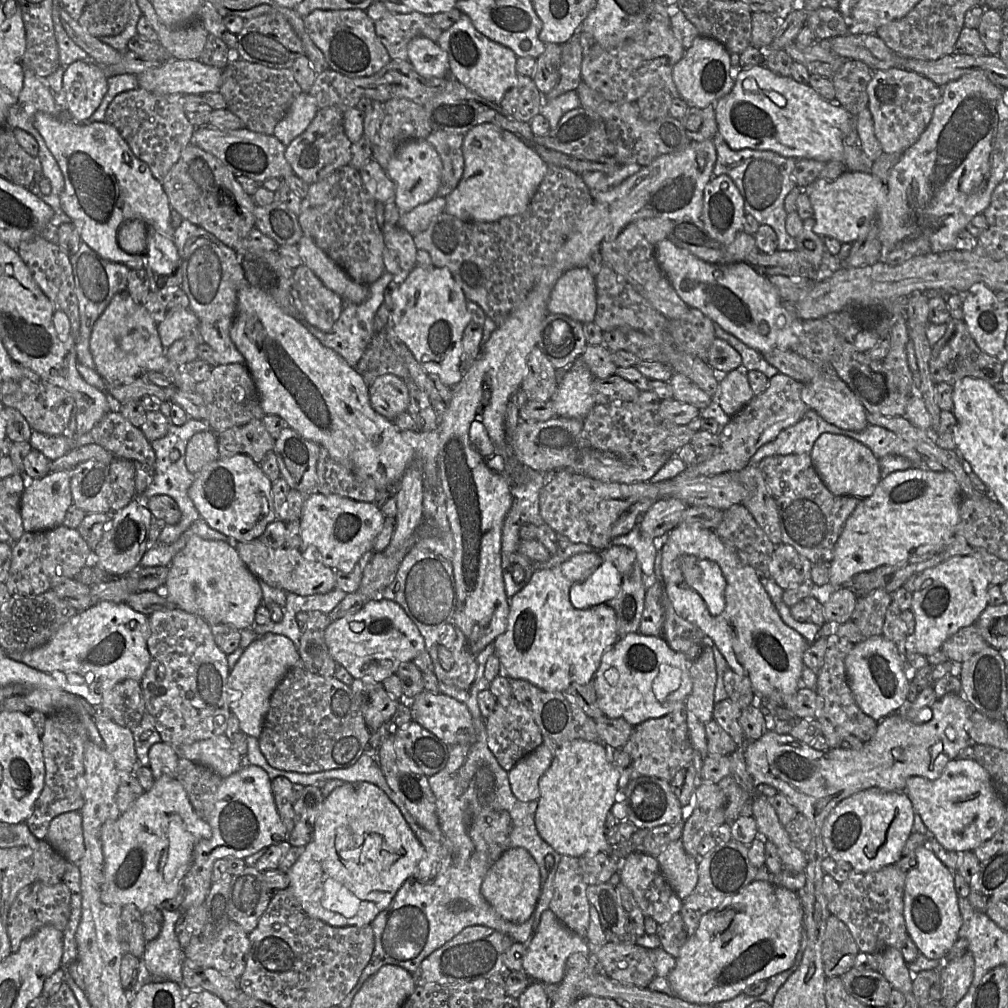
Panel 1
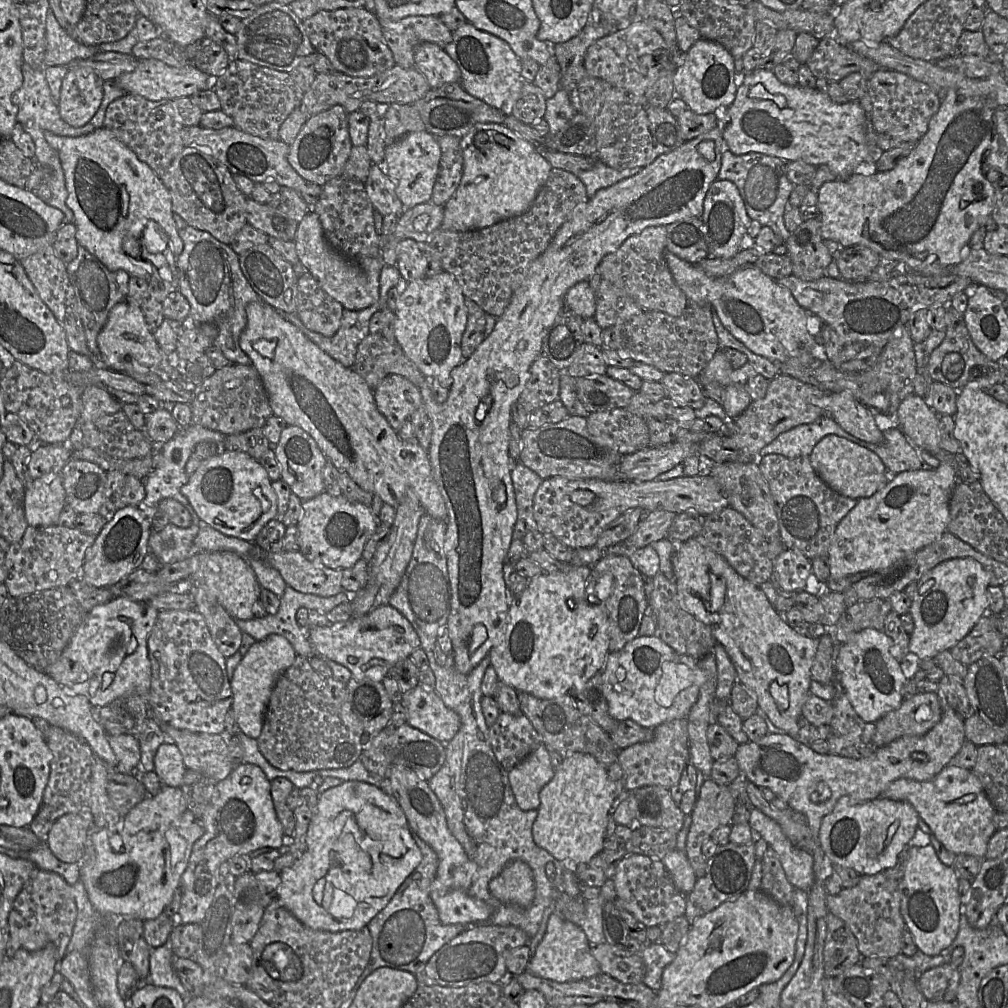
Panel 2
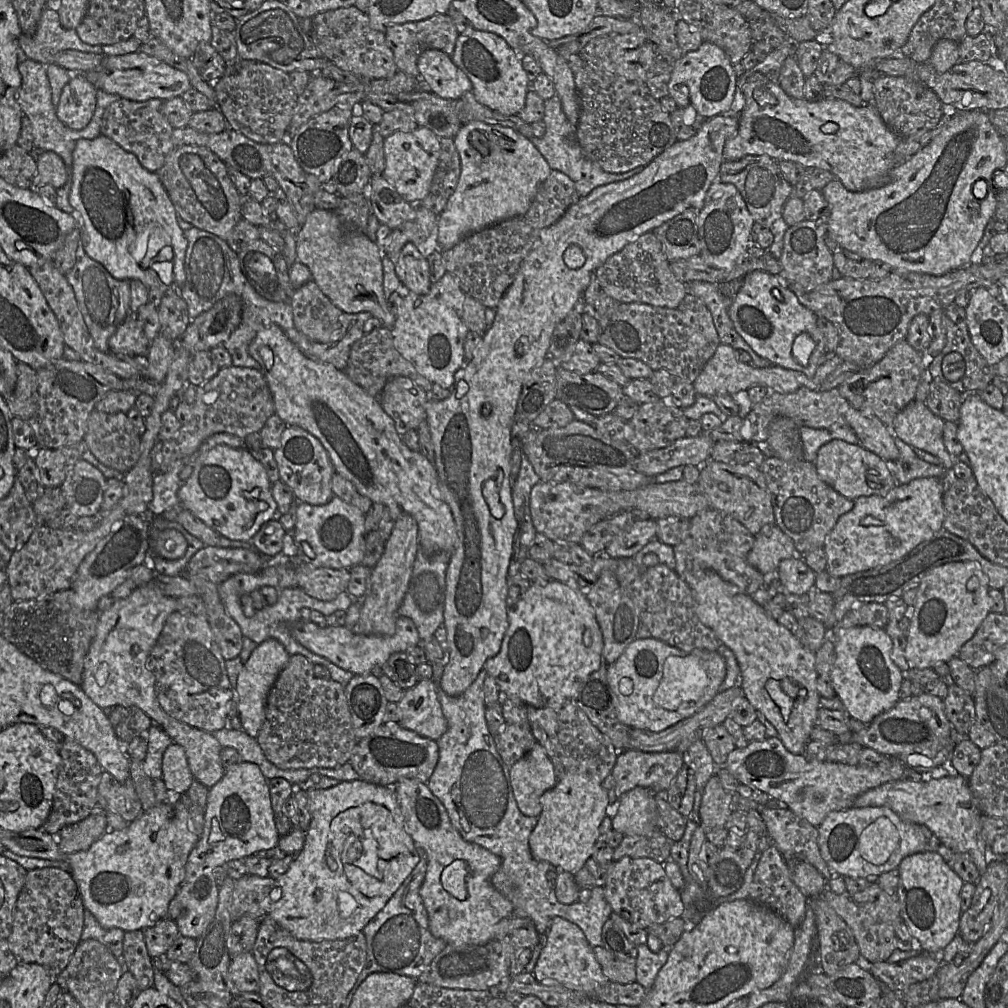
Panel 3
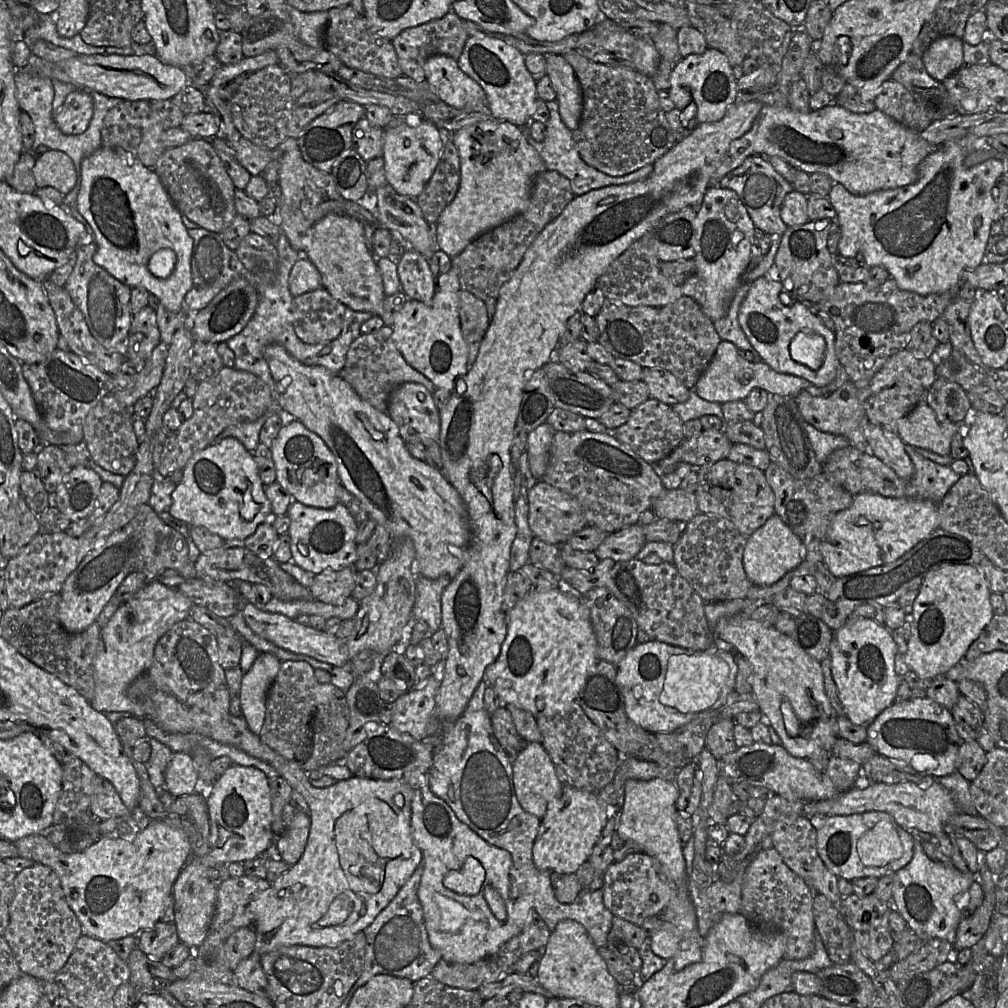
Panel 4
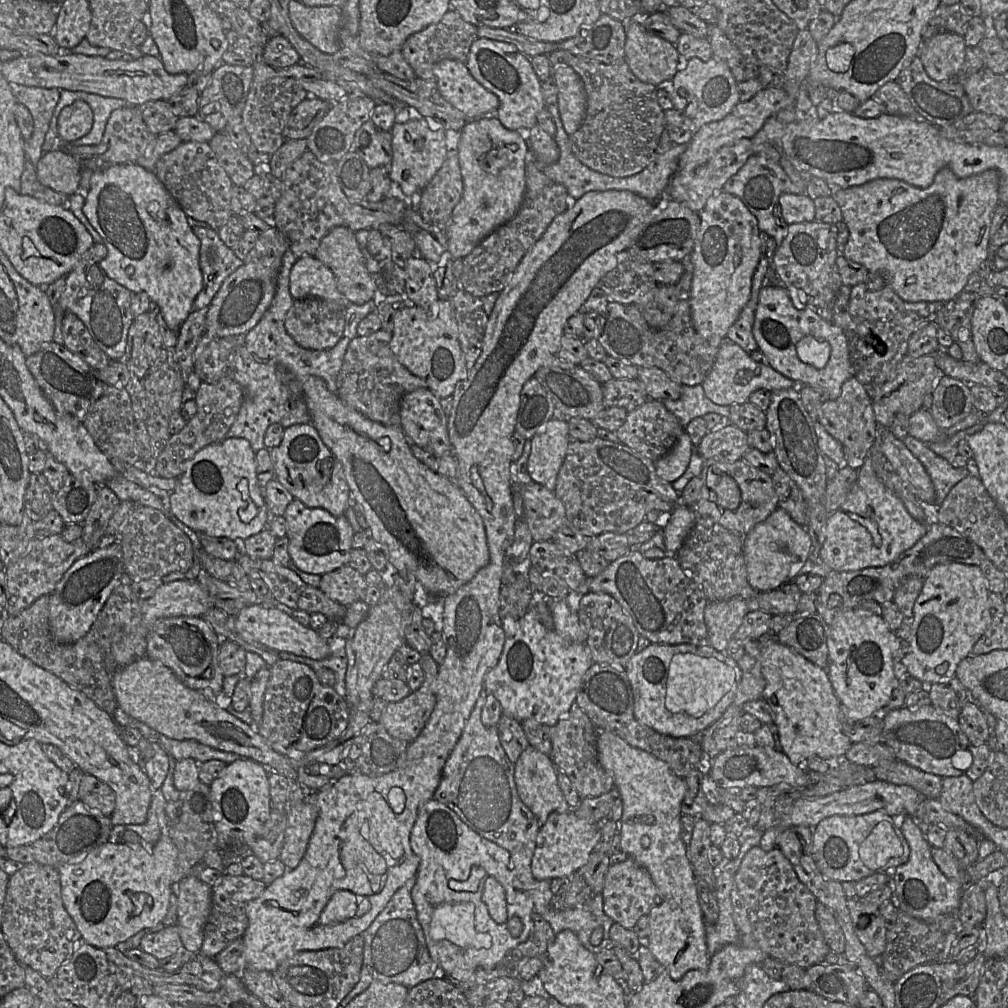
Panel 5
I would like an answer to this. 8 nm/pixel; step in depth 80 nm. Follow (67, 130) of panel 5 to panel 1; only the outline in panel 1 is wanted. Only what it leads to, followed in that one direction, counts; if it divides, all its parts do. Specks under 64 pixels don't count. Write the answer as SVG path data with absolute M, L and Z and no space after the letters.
M75 61L63 74L63 89L55 95L56 104L76 122L90 118L108 90L108 78L93 61Z

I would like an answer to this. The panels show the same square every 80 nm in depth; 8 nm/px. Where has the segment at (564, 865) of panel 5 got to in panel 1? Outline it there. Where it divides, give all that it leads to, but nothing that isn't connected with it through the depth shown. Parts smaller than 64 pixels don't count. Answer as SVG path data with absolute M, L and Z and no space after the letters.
M577 739L559 747L557 749L555 757L553 758L551 766L539 780L540 797L538 799L538 808L535 815L535 825L541 838L544 841L546 841L561 856L567 855L580 858L580 857L592 857L600 852L606 852L609 854L609 851L611 851L612 847L608 844L606 839L605 822L607 814L611 811L612 806L615 803L617 793L619 797L620 789L618 787L618 781L620 779L621 773L622 772L618 768L616 768L608 759L606 745L602 742L591 742Z

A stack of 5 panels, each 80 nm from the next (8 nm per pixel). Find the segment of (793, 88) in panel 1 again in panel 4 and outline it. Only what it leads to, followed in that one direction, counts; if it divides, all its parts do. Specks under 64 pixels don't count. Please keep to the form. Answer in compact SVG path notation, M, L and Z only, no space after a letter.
M832 102L819 110L801 113L789 106L762 105L751 129L731 142L711 179L710 187L720 186L725 175L741 166L750 156L778 156L810 175L816 172L826 174L833 182L842 184L850 193L862 195L914 183L918 178L919 164L938 147L924 140L920 132L896 122L878 109L869 113L853 113L839 103Z

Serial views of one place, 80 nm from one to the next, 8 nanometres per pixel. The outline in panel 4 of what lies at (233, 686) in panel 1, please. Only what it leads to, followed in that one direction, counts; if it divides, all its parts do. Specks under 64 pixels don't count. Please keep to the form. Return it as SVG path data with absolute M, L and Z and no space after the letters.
M259 653L248 672L243 674L239 689L241 715L247 722L247 728L256 735L260 734L266 713L266 699L268 690L277 676L281 661L270 653Z

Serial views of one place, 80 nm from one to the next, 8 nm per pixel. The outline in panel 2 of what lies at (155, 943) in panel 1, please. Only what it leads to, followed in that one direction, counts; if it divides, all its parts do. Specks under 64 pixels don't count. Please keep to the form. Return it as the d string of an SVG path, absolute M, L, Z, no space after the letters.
M170 939L164 945L151 949L149 959L149 983L176 990L185 1003L191 998L175 973L172 961L174 955L170 946Z

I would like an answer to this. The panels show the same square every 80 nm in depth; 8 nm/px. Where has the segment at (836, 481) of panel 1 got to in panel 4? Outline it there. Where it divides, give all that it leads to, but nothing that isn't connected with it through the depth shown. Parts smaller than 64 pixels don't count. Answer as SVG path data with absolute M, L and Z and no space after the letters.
M848 447L838 449L830 455L824 464L824 471L830 473L830 476L834 477L842 487L854 496L860 492L868 491L884 497L906 497L905 480L899 477L889 466L871 452L863 453L857 462L852 463L849 459L850 452Z

